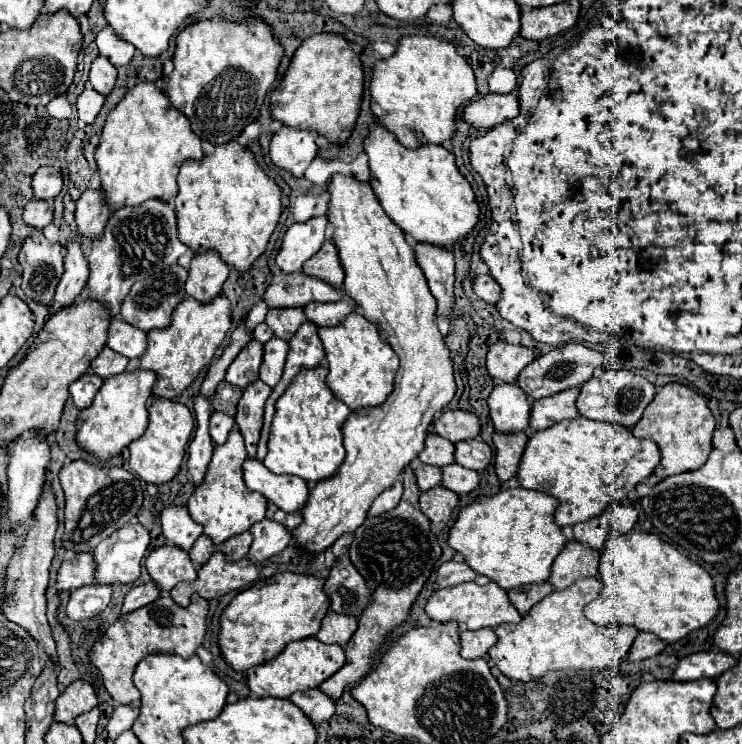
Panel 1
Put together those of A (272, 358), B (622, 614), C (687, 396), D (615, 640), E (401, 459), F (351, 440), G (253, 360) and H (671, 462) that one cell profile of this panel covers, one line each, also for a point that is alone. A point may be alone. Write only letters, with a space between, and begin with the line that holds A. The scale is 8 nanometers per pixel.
A
B
C H
D
E F
G

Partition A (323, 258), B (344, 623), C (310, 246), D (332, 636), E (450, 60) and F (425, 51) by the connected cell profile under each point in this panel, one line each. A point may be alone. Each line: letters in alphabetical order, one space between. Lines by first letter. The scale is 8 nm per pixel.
A
B D
C
E F

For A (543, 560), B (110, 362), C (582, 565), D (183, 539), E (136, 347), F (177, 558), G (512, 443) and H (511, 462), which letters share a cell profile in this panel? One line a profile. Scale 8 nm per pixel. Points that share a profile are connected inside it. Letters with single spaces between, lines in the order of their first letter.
A
B
C
D
E
F
G H

